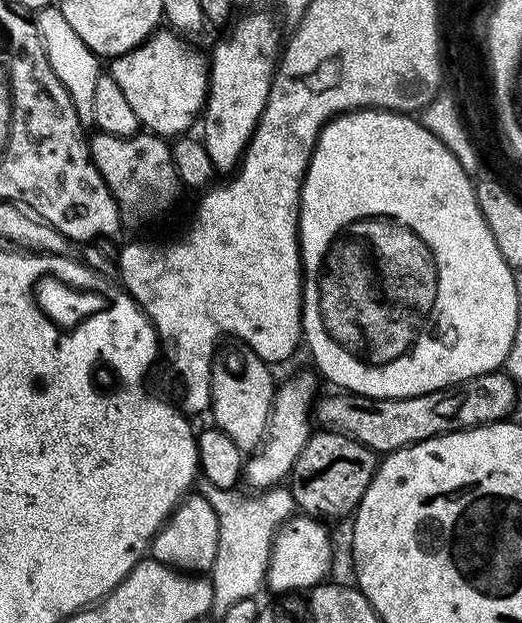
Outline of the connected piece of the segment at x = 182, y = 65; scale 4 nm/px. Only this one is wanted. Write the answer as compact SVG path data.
M161 27L158 33L150 36L143 46L133 49L115 59L112 77L117 81L122 90L126 88L156 88L170 89L177 86L190 86L202 78L210 78L209 55L202 52L196 53L185 37L169 27Z

